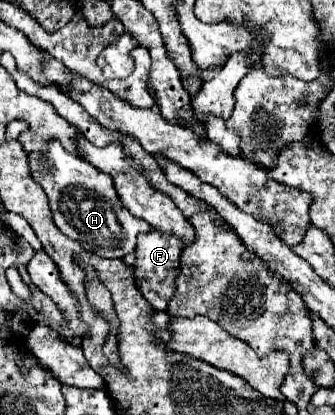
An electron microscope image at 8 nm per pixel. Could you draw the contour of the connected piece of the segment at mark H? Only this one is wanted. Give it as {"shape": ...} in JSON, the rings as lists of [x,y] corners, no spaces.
{"shape":[[[50,140],[46,152],[30,152],[28,166],[30,176],[44,188],[50,200],[56,226],[68,238],[80,242],[84,250],[102,258],[124,258],[136,248],[136,236],[150,230],[150,224],[138,220],[122,206],[110,176],[98,172],[80,156],[66,152],[58,140]]]}

